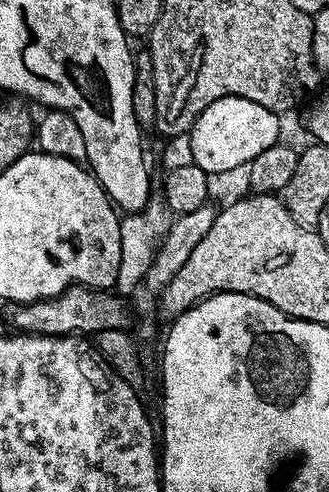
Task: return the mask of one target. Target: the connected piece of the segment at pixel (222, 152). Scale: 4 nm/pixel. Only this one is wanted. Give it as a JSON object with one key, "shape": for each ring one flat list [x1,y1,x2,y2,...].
{"shape":[[226,96,209,106,195,120,191,127,189,151,193,163,201,166,208,174,215,172,231,172,234,168,246,169,251,160,259,154,265,154,269,146,280,143,280,113,269,110,265,106,257,106,257,102,249,102,249,98]]}

